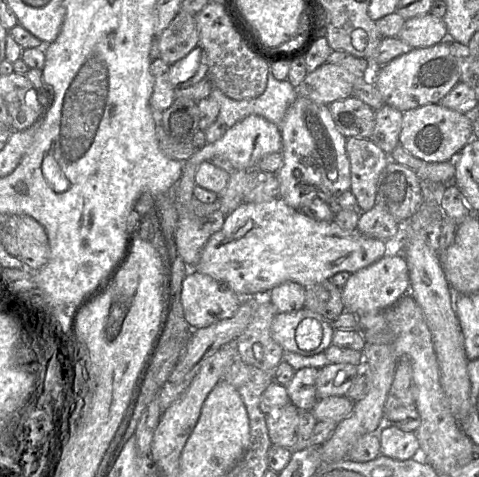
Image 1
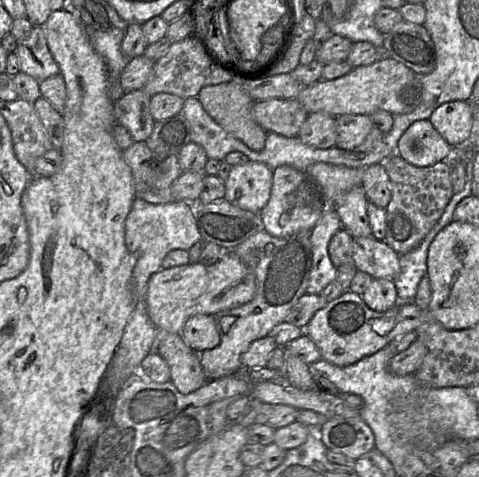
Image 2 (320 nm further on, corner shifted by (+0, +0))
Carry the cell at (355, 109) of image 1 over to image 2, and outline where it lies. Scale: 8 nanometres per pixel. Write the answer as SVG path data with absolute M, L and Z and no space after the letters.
M314 112L308 115L297 135L305 144L319 149L336 145L336 120L325 112Z

